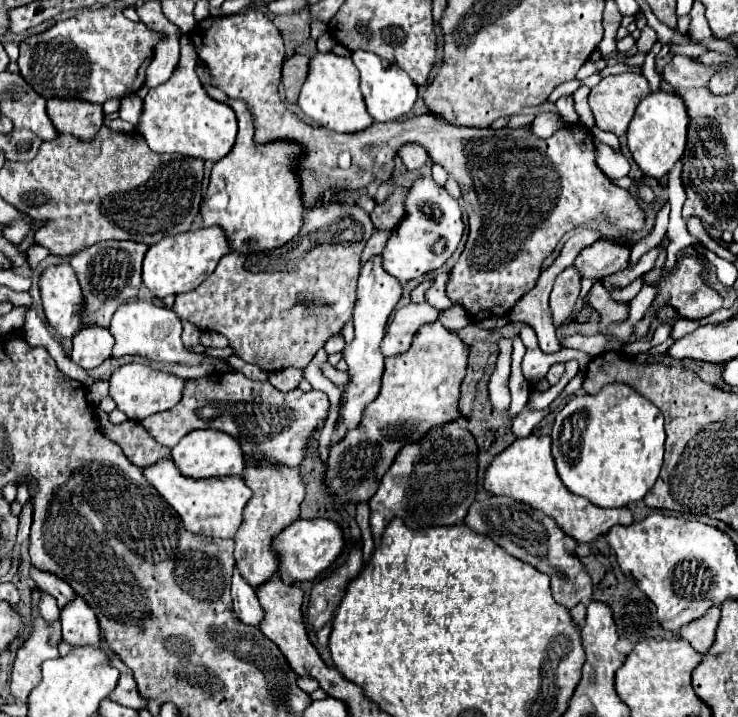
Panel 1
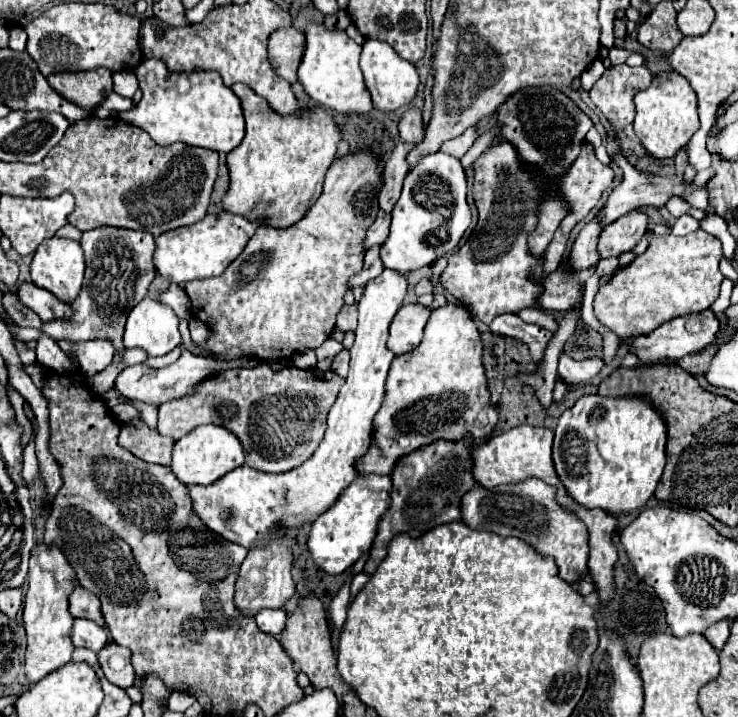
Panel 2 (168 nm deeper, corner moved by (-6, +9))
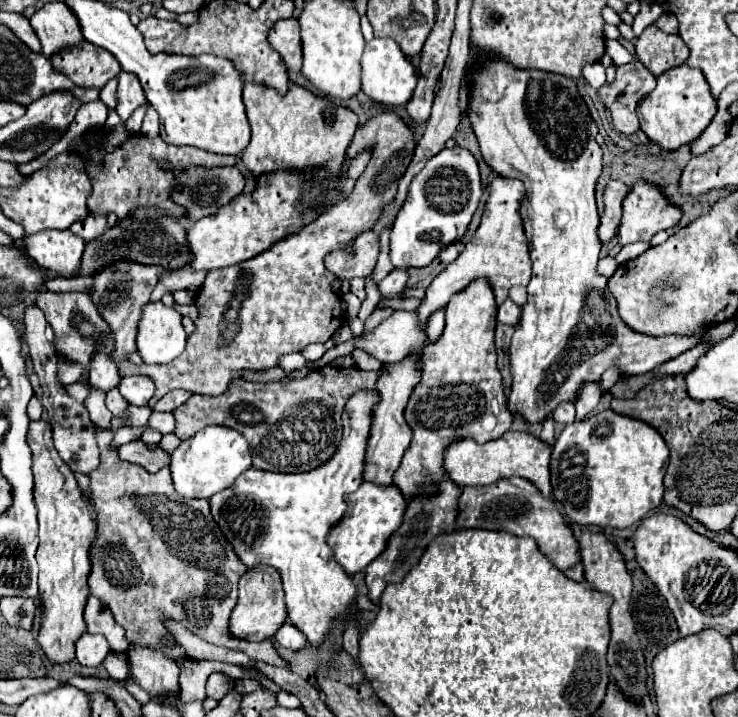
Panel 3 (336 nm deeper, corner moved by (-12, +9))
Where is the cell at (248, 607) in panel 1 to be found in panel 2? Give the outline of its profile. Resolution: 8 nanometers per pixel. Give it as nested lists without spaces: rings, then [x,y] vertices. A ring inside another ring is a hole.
[[[262,610],[256,614],[256,624],[262,632],[280,636],[286,628],[286,614],[282,610]]]

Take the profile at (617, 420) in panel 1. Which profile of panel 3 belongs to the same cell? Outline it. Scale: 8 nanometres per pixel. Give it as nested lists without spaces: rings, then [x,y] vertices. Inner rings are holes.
[[[602,410],[594,416],[568,424],[558,436],[550,460],[554,500],[562,506],[562,512],[576,524],[600,526],[600,528],[632,526],[662,502],[664,494],[662,478],[668,458],[670,458],[668,446],[656,428],[636,418],[618,414],[614,410]]]

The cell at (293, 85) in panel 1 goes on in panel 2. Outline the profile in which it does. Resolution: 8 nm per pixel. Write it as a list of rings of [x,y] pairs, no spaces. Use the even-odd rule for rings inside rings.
[[[288,26],[270,34],[268,42],[270,64],[290,84],[298,80],[296,70],[300,66],[302,54],[304,54],[304,34],[298,28]]]

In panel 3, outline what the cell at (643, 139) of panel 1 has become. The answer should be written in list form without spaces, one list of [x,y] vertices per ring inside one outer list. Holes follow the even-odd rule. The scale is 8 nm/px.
[[[682,64],[660,74],[656,88],[642,98],[640,130],[662,150],[672,152],[684,144],[694,142],[706,130],[714,114],[716,102],[712,102],[712,94],[708,90],[708,84],[704,82],[704,74],[700,74],[700,70],[696,68],[688,68],[686,64]]]

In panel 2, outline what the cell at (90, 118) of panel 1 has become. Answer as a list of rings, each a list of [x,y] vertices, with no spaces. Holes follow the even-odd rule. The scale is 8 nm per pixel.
[[[102,68],[84,70],[82,74],[52,74],[46,80],[58,94],[82,108],[98,106],[112,90],[112,74]]]

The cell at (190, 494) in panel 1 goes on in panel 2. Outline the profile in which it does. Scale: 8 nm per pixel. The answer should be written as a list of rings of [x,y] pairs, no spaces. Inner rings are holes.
[[[384,270],[378,278],[366,284],[364,296],[358,304],[360,314],[356,342],[350,348],[350,372],[332,410],[328,412],[324,440],[312,458],[282,474],[258,472],[244,464],[210,486],[188,486],[194,500],[194,512],[210,530],[248,550],[260,542],[266,544],[276,534],[290,536],[292,542],[298,542],[304,526],[310,526],[320,514],[324,514],[338,500],[340,492],[358,476],[354,464],[370,448],[372,420],[382,406],[384,382],[394,360],[394,354],[386,348],[388,326],[402,306],[404,294],[406,278],[394,270]]]

